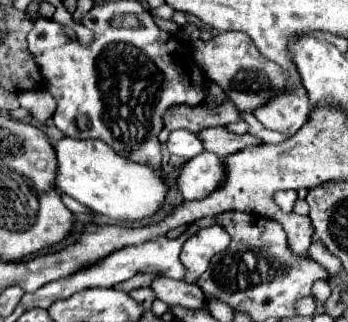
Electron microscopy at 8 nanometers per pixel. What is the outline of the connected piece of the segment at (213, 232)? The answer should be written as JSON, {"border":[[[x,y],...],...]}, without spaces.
{"border":[[[211,226],[191,236],[181,250],[181,264],[185,266],[185,282],[195,284],[197,278],[207,270],[209,260],[229,246],[229,234],[221,226]]]}

